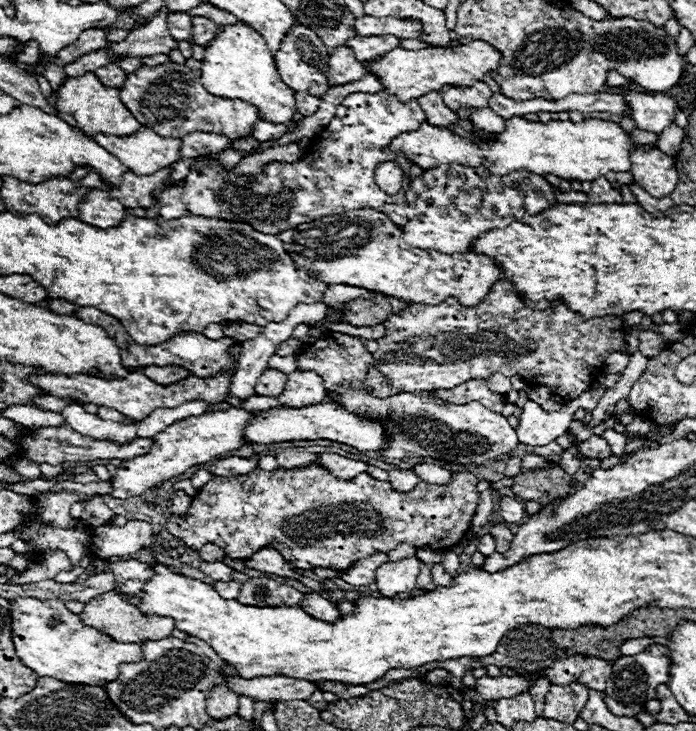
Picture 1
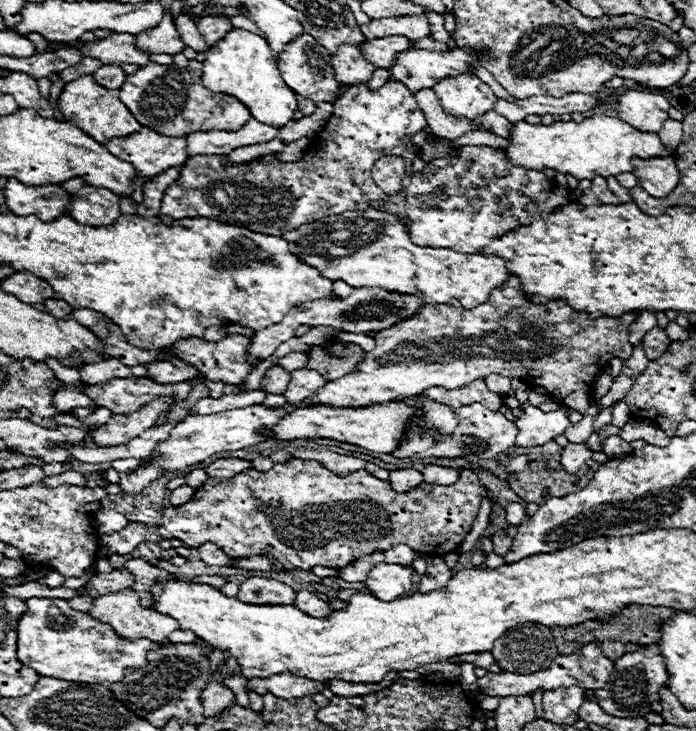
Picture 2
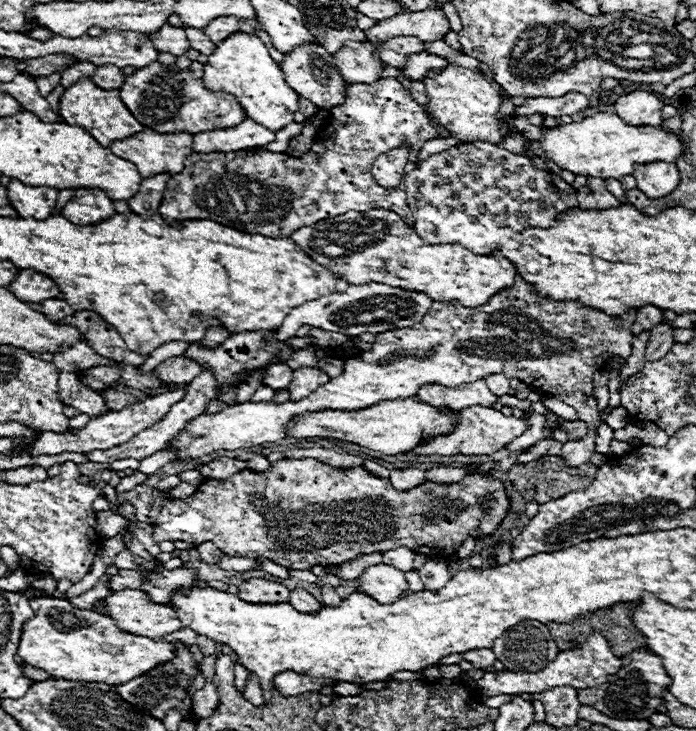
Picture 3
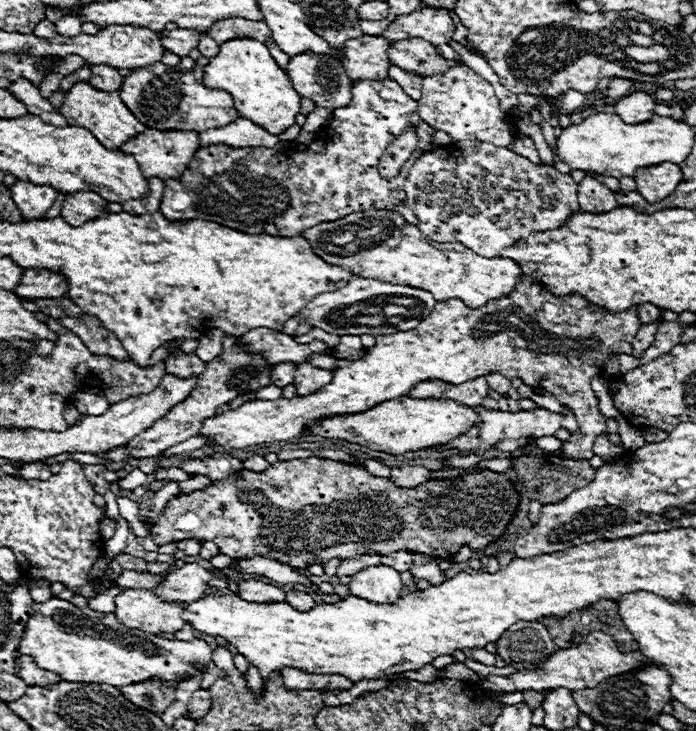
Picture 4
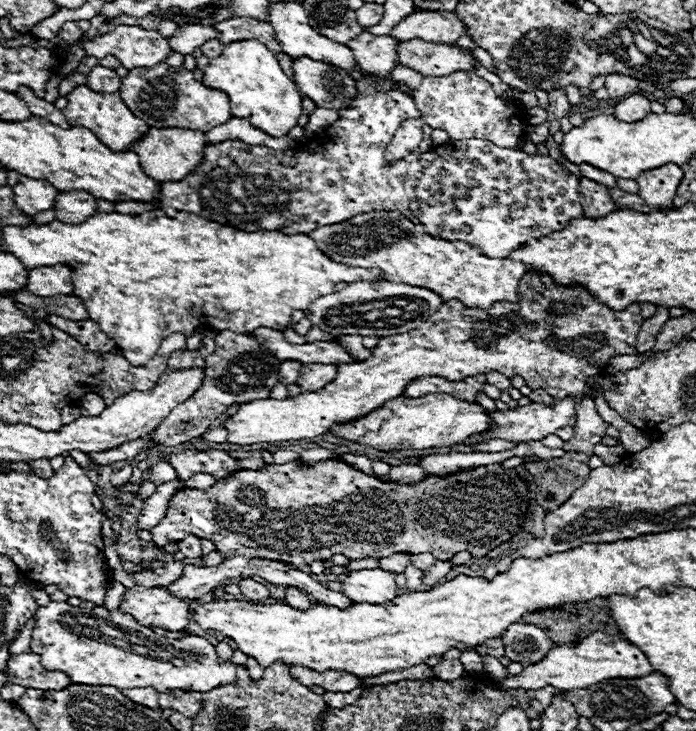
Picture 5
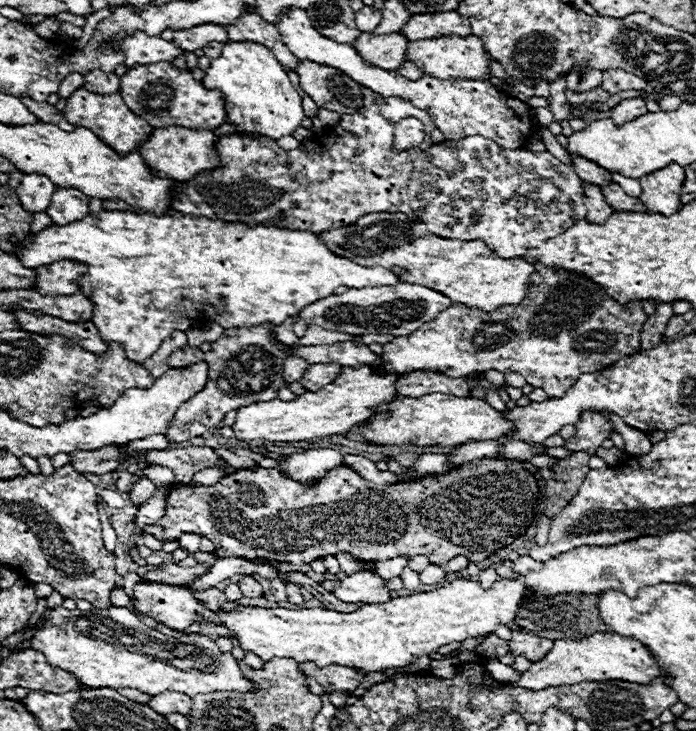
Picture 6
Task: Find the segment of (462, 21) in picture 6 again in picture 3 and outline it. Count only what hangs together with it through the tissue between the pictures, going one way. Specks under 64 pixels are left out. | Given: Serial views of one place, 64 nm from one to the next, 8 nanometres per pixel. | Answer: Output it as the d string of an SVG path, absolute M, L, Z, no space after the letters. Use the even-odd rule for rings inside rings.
M422 10L422 12L404 12L390 20L380 20L376 26L364 30L366 40L388 40L396 36L416 36L418 40L440 40L446 36L450 24L442 10Z

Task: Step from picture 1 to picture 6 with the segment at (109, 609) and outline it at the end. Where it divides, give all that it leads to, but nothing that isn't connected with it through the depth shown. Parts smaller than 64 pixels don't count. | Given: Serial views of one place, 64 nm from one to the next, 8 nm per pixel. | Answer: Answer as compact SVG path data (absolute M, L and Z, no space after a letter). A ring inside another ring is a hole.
M142 580L134 586L134 610L176 632L184 632L190 624L194 624L200 604L202 602L198 602L190 590L180 586Z

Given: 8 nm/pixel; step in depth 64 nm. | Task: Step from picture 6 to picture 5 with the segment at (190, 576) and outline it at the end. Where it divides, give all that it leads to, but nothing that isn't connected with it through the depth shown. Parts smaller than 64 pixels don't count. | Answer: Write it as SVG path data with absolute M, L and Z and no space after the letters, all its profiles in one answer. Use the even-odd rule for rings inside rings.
M180 560L168 562L162 568L156 570L144 570L144 572L134 572L134 584L136 586L144 586L144 588L160 588L166 584L172 584L180 574L182 574L184 564Z

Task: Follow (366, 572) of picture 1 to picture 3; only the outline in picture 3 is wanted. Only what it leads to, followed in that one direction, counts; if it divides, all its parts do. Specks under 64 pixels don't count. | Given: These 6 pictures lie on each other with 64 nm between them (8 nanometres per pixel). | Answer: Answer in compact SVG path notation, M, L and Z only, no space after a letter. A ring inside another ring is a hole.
M380 552L364 554L360 558L354 558L354 560L346 562L346 564L342 564L342 566L338 566L336 576L338 578L344 578L344 580L356 580L366 568L370 568L370 566L374 566L378 562L382 562L382 554Z

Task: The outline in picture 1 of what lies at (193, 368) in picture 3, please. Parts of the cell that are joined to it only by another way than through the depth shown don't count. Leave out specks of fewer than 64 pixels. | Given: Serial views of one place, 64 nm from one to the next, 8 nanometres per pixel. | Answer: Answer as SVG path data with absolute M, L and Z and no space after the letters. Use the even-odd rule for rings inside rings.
M148 366L148 368L144 368L144 374L146 374L150 380L154 380L156 384L162 384L162 386L176 384L178 380L184 380L186 376L190 376L188 370L178 368L178 366L164 366L164 368Z

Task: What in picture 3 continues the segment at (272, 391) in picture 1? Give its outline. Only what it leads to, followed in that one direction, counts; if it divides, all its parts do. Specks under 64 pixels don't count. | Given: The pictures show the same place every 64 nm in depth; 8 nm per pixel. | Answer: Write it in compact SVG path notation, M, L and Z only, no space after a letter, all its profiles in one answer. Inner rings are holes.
M272 364L266 370L264 386L270 386L270 388L274 388L278 392L278 390L288 388L290 382L292 382L292 370L286 364Z

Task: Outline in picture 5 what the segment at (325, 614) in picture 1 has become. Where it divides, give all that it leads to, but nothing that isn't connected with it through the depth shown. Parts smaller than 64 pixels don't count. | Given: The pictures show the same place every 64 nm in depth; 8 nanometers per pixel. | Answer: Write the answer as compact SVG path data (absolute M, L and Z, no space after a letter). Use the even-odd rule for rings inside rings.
M290 586L288 590L286 590L286 598L284 598L290 606L294 606L294 608L298 608L298 610L308 610L310 606L312 606L312 600L304 594L304 592L300 592L298 588L294 588L294 586Z

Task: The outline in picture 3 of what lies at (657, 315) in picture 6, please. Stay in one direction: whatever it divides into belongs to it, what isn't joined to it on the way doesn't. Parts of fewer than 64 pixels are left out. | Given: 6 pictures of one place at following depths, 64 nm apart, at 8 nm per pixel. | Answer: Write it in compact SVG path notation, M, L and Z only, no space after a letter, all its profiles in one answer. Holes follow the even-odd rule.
M642 332L642 334L634 340L634 344L632 344L632 346L634 346L634 348L632 348L632 354L628 356L626 364L624 364L622 370L620 370L620 388L624 388L626 380L628 380L630 376L634 376L634 372L640 372L640 370L644 368L644 364L646 364L644 350L646 350L648 336L650 336L650 332Z

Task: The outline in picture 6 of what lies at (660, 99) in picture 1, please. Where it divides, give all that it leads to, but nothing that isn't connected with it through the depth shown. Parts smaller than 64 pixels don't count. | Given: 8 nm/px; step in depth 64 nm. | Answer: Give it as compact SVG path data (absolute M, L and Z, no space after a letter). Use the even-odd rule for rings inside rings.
M626 98L626 100L622 100L620 104L616 104L612 108L612 116L610 118L616 124L624 124L624 122L630 122L630 120L646 114L646 112L648 110L646 110L646 100L644 98Z

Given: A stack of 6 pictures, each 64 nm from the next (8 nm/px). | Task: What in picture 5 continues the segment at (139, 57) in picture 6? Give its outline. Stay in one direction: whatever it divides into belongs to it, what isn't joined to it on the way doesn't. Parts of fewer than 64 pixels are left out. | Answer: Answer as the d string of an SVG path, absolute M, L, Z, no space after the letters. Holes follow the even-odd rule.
M120 24L104 36L84 40L80 46L86 52L86 56L94 56L96 60L102 60L102 56L112 54L116 60L120 60L120 66L128 70L152 68L154 64L164 62L166 56L172 52L172 48L168 46L166 38L160 36L160 32L126 24Z

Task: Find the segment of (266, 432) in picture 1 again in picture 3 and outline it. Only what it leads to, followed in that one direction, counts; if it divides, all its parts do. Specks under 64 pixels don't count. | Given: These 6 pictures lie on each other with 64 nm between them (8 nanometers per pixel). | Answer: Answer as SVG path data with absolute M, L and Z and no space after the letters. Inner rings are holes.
M404 398L404 400L384 400L382 404L374 404L374 408L364 408L362 412L306 412L302 416L294 416L294 420L286 424L286 436L332 438L332 440L352 442L380 454L396 456L414 448L420 442L420 438L430 438L448 432L452 428L452 418L444 410L446 408L436 410L430 404Z

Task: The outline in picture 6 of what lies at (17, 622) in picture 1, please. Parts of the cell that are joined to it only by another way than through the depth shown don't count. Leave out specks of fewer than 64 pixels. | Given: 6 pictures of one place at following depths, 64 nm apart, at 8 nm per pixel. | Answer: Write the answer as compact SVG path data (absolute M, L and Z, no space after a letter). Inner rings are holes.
M56 606L54 610L46 610L40 618L42 628L34 634L31 647L46 656L54 668L64 668L66 672L74 672L82 684L90 688L136 688L140 692L148 694L160 694L160 692L182 692L188 696L194 694L206 694L216 690L240 690L248 692L252 690L252 682L248 682L238 668L238 662L232 658L230 652L222 654L220 648L202 634L188 634L182 638L170 638L164 636L158 630L148 628L134 612L128 608L110 608L110 610L68 610L64 606Z

